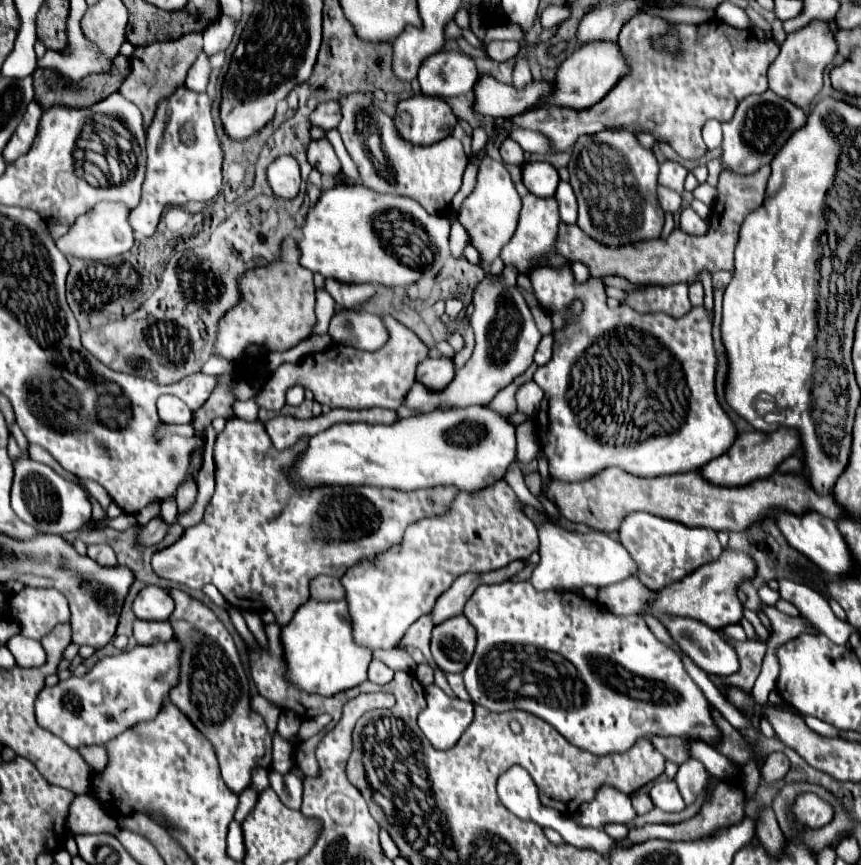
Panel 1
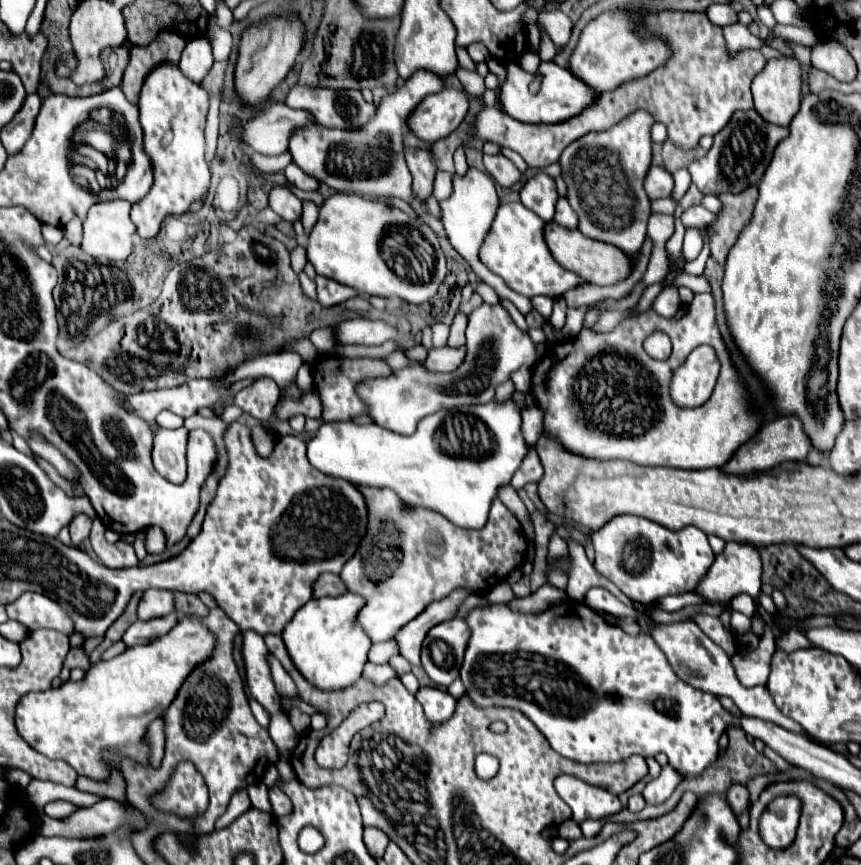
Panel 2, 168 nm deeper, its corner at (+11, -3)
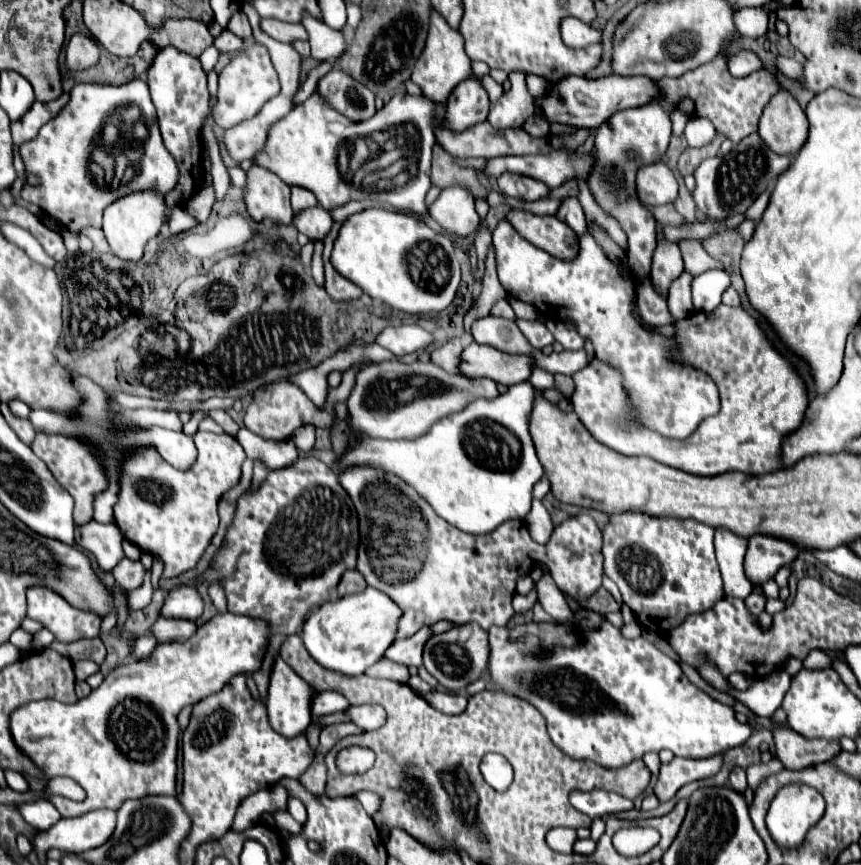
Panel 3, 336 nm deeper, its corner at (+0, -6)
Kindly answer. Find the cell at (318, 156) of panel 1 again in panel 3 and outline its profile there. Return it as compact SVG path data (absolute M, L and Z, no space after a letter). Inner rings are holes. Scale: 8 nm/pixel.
M292 187L292 209L294 213L306 209L306 207L314 207L318 205L318 199L314 197L314 193L310 193L310 189L302 189L302 187Z

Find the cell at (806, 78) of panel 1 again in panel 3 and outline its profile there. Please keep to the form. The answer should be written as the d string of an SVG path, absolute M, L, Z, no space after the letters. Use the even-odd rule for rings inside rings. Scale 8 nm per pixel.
M780 89L766 105L760 117L758 135L764 143L782 155L794 155L808 137L808 119L796 97Z

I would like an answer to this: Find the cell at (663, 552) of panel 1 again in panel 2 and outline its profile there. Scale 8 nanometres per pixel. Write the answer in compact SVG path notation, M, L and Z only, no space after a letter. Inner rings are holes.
M631 514L611 518L591 534L591 542L595 548L595 570L611 580L627 598L641 604L657 604L663 596L695 590L715 560L707 536L699 528L669 530Z

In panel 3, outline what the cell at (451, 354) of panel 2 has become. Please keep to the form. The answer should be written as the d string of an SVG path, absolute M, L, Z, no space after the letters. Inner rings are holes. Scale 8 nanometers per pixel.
M472 343L462 351L458 369L466 377L490 377L496 383L514 385L526 381L534 369L530 357L508 355L490 345Z

